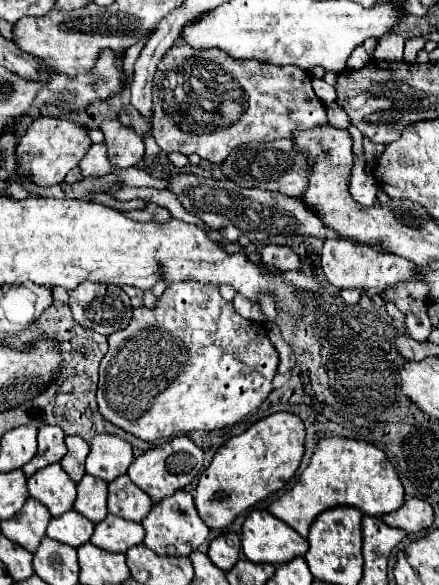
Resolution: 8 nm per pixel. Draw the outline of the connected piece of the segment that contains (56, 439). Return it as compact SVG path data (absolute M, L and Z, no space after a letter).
M48 425L48 427L40 427L38 431L38 453L36 457L22 467L24 475L30 477L34 475L38 469L58 463L64 453L66 453L66 445L64 445L64 431L58 429L56 425Z

